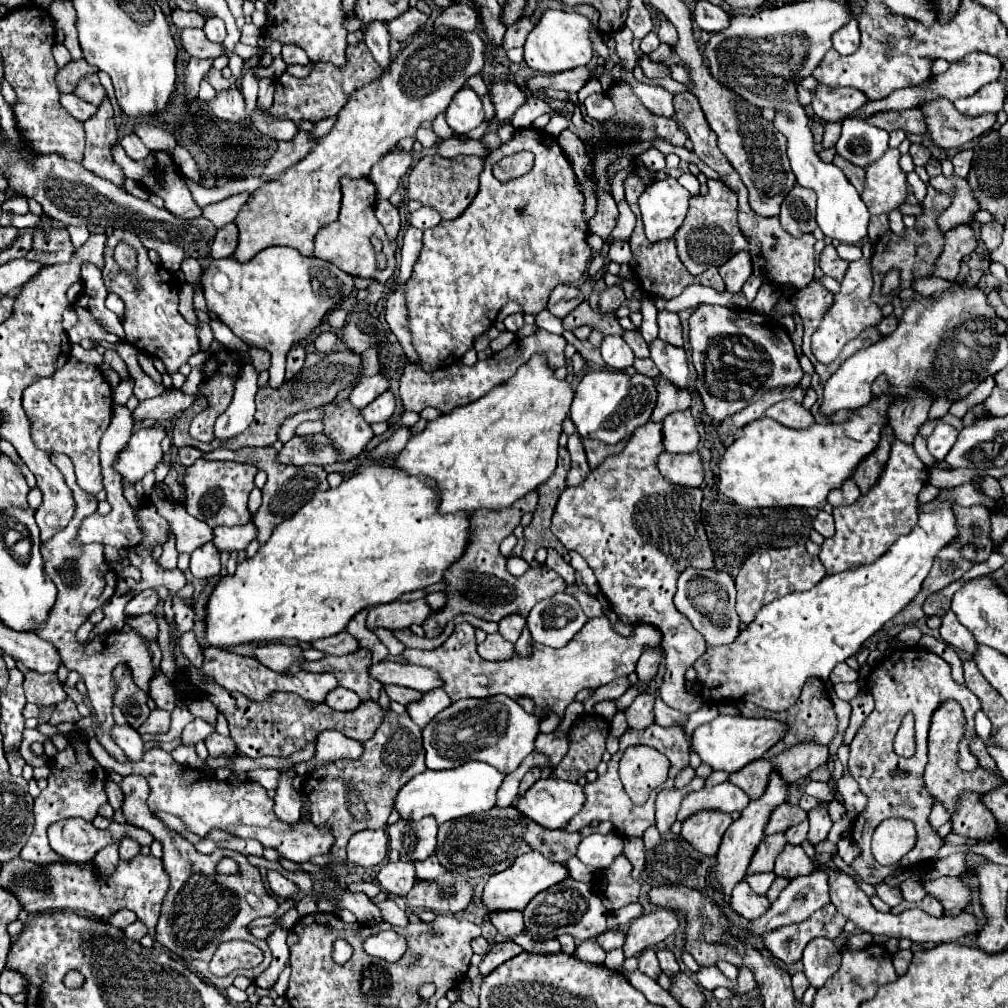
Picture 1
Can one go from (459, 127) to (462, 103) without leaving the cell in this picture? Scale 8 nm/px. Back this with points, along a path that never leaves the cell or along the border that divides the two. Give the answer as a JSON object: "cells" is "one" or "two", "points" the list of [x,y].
{"cells":"one","points":[[462,111]]}

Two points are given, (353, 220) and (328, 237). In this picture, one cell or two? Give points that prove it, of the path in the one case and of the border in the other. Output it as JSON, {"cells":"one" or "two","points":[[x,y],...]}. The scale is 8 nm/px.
{"cells":"one","points":[[345,237]]}

